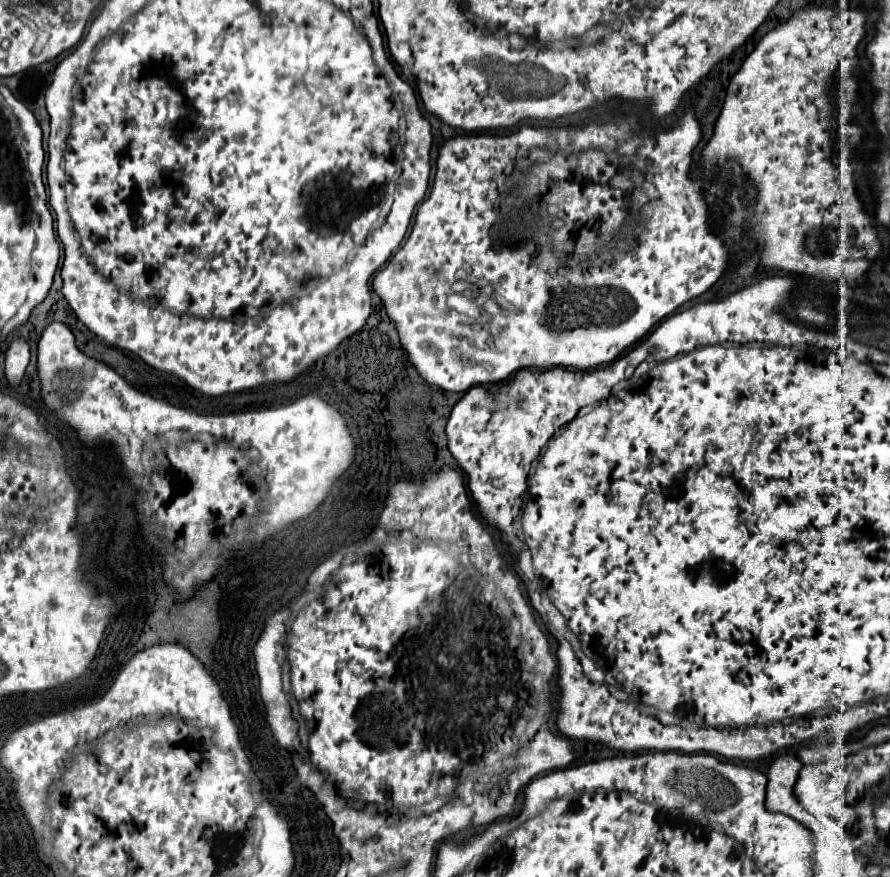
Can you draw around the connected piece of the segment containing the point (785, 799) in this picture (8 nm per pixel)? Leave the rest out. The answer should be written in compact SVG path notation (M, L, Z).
M790 754L780 756L772 762L768 770L768 786L766 786L766 808L772 812L784 812L792 816L794 820L802 822L806 828L810 828L816 836L820 834L818 820L808 814L798 798L794 796L794 784L798 780L798 772L802 768L802 762Z

